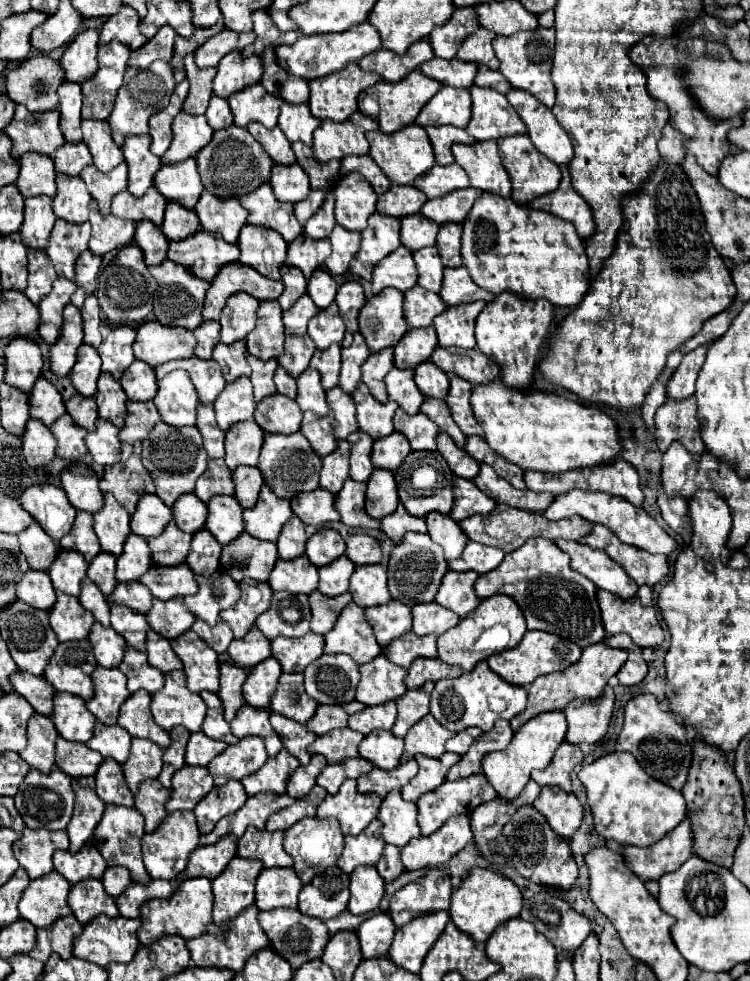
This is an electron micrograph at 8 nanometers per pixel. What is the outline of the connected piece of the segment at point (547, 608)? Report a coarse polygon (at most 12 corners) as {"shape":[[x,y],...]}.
{"shape":[[547,539],[475,583],[509,595],[527,629],[579,647],[605,637],[597,587]]}

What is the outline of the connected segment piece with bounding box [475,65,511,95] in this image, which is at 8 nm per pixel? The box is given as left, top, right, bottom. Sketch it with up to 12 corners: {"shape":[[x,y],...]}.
{"shape":[[479,65],[475,85],[491,87],[499,93],[511,89],[501,71]]}

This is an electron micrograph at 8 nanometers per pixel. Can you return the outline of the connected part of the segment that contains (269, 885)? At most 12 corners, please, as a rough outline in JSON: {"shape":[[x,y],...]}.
{"shape":[[263,869],[255,905],[297,907],[303,883],[293,869]]}

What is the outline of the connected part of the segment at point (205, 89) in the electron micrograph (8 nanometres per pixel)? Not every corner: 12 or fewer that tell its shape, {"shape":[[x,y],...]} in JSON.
{"shape":[[185,57],[191,89],[183,103],[189,115],[203,115],[213,95],[213,67],[199,69]]}

